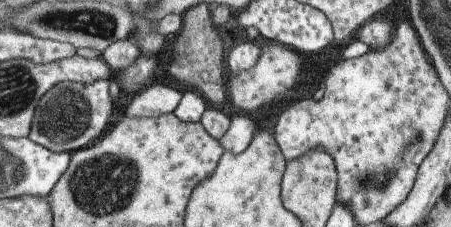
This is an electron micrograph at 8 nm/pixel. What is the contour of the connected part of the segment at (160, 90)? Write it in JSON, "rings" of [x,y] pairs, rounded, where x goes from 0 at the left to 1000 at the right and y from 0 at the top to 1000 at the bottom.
{"rings":[[[337,366],[317,401],[308,401],[306,423],[293,436],[277,480],[277,507],[319,520],[353,515],[384,493],[401,432],[401,401],[361,366]]]}

